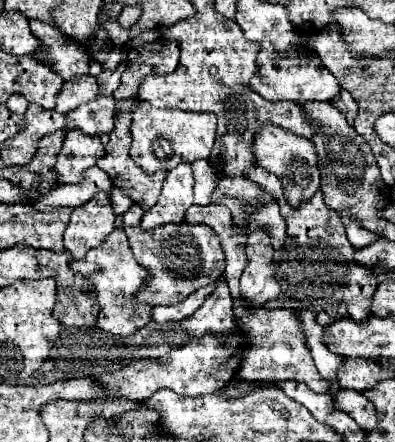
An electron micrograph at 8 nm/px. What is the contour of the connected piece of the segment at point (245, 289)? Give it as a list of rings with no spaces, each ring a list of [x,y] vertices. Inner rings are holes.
[[[256,231],[248,235],[246,253],[250,257],[242,277],[240,277],[240,299],[246,301],[248,307],[258,309],[268,301],[280,297],[280,285],[274,279],[272,265],[272,245],[270,237],[264,231]]]

